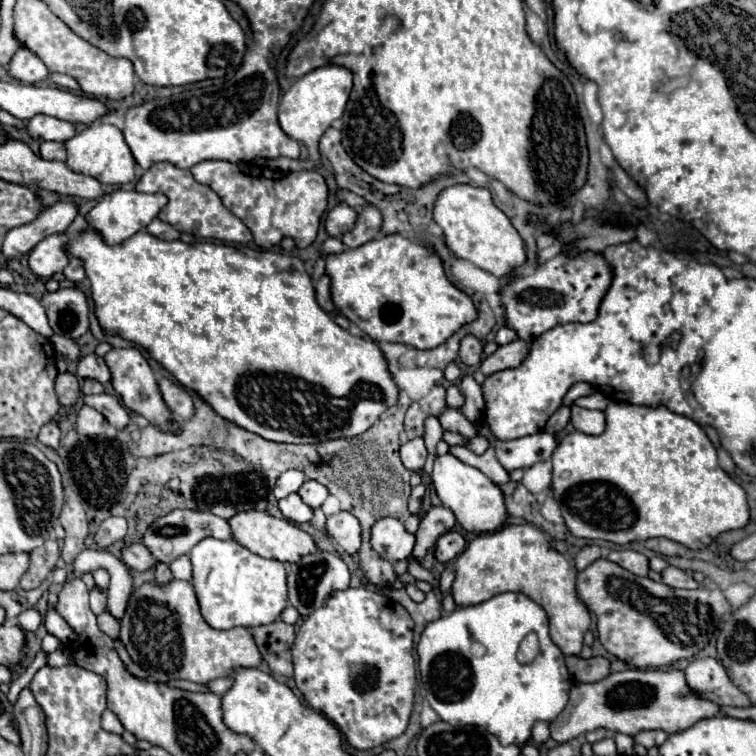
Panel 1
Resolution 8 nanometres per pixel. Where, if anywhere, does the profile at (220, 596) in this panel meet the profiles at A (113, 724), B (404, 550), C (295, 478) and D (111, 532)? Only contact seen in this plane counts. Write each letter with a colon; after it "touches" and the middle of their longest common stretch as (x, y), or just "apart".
A: apart
B: apart
C: apart
D: apart

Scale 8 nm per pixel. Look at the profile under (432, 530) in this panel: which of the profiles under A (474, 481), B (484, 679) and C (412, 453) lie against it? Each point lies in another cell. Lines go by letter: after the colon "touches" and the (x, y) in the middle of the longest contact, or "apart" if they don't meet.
A: touches (449, 510)
B: apart
C: apart

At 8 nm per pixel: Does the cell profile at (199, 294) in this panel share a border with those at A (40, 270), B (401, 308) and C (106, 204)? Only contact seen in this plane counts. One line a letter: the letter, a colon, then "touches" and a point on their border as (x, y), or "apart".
A: touches (64, 248)
B: touches (372, 340)
C: touches (118, 242)

